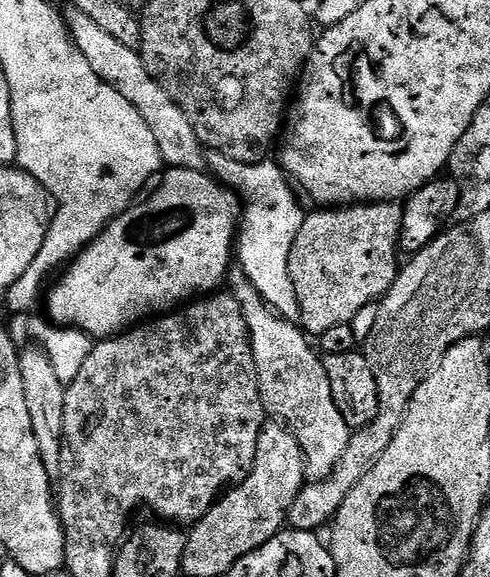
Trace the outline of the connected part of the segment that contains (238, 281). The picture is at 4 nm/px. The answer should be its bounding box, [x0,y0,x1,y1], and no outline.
[229,269,353,483]

